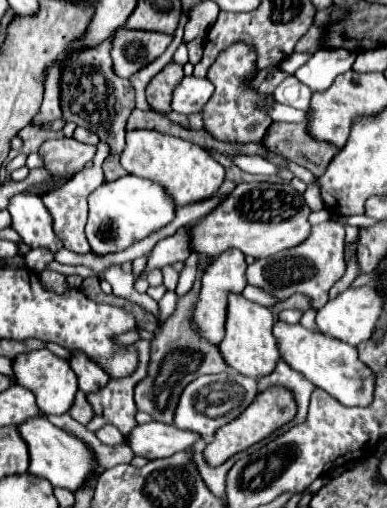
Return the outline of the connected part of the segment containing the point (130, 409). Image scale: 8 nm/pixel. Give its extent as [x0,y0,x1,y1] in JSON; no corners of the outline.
[87,340,151,436]

